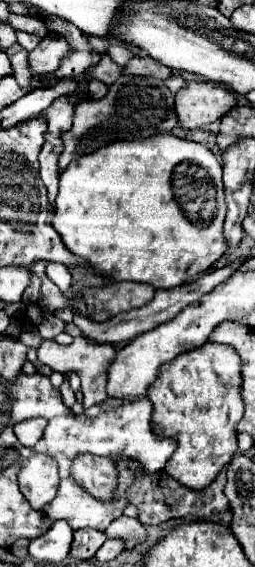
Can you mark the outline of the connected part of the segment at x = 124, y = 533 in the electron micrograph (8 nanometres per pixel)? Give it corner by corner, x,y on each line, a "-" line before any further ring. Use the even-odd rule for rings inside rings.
119,517
105,529
107,539
121,539
125,543
125,551
133,551
137,545
145,543
147,527
139,519

